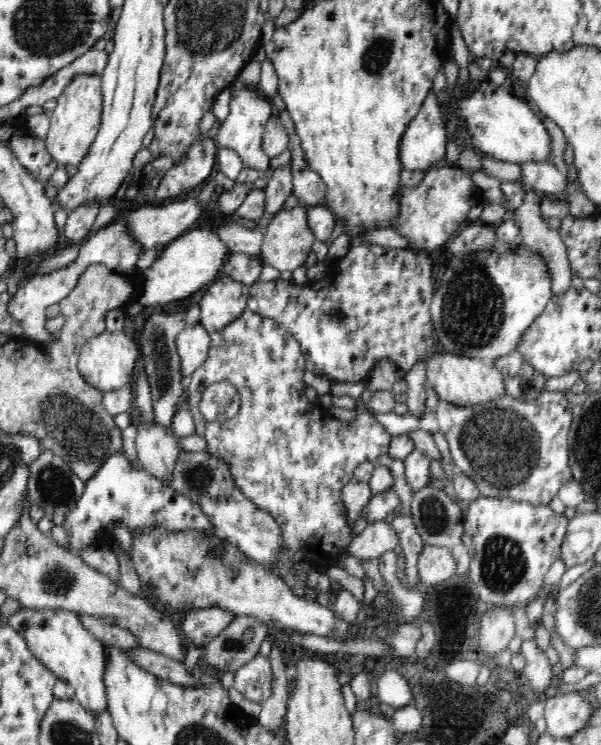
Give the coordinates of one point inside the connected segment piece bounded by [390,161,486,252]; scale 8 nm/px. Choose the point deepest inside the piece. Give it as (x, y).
(428, 215)

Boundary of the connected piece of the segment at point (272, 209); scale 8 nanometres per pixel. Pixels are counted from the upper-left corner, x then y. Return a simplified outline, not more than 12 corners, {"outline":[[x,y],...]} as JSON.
{"outline":[[291,164],[269,174],[264,214],[276,214],[293,194]]}

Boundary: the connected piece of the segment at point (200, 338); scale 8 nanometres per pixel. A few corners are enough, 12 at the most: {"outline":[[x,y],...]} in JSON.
{"outline":[[198,323],[176,337],[184,388],[208,356],[211,334]]}

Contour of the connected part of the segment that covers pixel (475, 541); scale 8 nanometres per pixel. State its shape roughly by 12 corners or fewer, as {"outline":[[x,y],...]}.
{"outline":[[469,504],[461,542],[480,601],[543,593],[569,520],[544,504]]}

